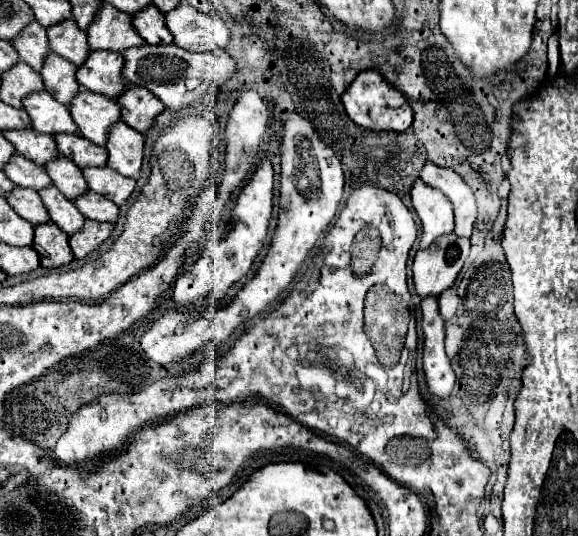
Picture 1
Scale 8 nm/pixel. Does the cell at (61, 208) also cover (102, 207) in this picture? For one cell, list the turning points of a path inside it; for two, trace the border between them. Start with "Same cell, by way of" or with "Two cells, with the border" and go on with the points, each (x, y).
Two cells, with the border (73, 201), (73, 203), (76, 205), (76, 208), (78, 208), (78, 210), (81, 210), (82, 214), (84, 214), (84, 216), (87, 219)

